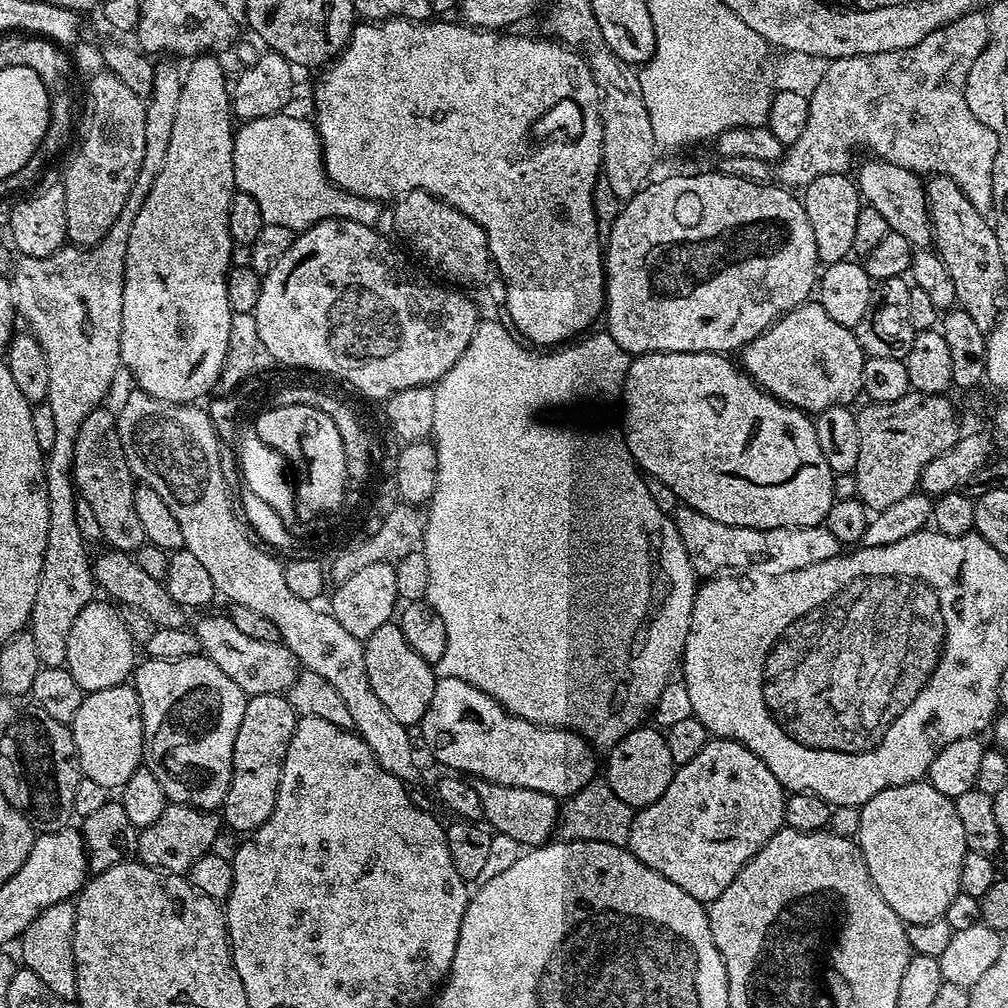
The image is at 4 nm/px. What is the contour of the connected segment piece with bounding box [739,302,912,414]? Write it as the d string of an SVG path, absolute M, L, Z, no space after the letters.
M805 302L781 316L758 338L745 344L739 356L748 377L763 392L809 414L835 404L851 405L863 388L867 399L878 404L898 402L912 388L905 361L873 356L866 359L855 331L838 326L818 302Z

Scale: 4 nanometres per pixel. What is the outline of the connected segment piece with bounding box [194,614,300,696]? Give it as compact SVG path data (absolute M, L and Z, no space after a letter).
M229 615L204 616L194 625L194 631L200 637L203 655L214 662L228 678L238 683L239 688L247 696L283 693L293 684L300 671L299 660L283 643L264 643L258 638L247 637L234 625Z

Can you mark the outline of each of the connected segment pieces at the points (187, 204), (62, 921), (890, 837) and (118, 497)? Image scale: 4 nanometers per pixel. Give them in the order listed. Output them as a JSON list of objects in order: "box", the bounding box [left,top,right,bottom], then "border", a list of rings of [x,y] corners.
[{"box":[120,54,237,406],"border":[[[209,54],[206,56],[197,56],[191,61],[192,64],[183,73],[182,79],[184,85],[180,91],[178,98],[178,114],[174,114],[174,131],[170,133],[170,150],[166,150],[166,162],[162,166],[162,170],[158,174],[158,178],[154,178],[154,186],[150,186],[150,194],[146,194],[146,202],[142,202],[142,210],[138,210],[138,218],[134,218],[134,226],[130,226],[130,242],[126,246],[126,266],[124,267],[124,285],[122,286],[122,338],[120,339],[120,363],[130,375],[136,379],[135,387],[141,392],[145,392],[147,396],[153,396],[159,400],[165,400],[171,404],[178,404],[181,406],[192,406],[207,394],[211,388],[215,389],[220,383],[220,375],[222,374],[222,366],[226,362],[226,350],[230,346],[230,322],[234,315],[232,307],[230,306],[230,294],[228,293],[228,270],[232,265],[232,248],[234,241],[230,230],[228,229],[228,215],[230,214],[230,202],[232,201],[232,193],[237,191],[236,179],[234,178],[234,146],[232,145],[234,139],[234,117],[232,114],[232,102],[230,99],[230,80],[224,77],[224,68],[219,64],[215,55]]]},{"box":[19,900,76,1002],"border":[[[63,900],[54,906],[46,906],[30,926],[20,935],[19,959],[23,967],[34,970],[54,994],[65,1002],[76,1000],[76,959],[74,958],[74,926],[76,925],[76,905],[72,900]]]},{"box":[854,780,969,925],"border":[[[916,780],[913,784],[894,786],[874,794],[859,810],[860,825],[854,839],[860,846],[862,858],[866,858],[866,870],[870,870],[878,894],[886,898],[890,910],[894,910],[905,925],[934,922],[944,917],[946,906],[961,892],[962,858],[969,851],[955,799],[934,790],[934,786],[924,780]]]},{"box":[72,406,145,553],"border":[[[108,406],[92,410],[79,427],[78,437],[75,439],[72,475],[81,499],[89,502],[91,510],[97,515],[103,541],[111,549],[131,553],[145,543],[145,530],[134,507],[133,490],[136,482],[118,437],[115,411],[108,409]]]}]

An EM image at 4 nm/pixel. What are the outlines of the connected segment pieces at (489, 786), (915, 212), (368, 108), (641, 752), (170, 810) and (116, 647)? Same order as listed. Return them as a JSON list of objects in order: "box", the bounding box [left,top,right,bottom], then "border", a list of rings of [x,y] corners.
[{"box":[475,778,562,846],"border":[[[483,778],[475,781],[475,787],[478,792],[478,799],[482,802],[482,810],[484,811],[484,820],[487,827],[493,833],[505,836],[508,840],[513,840],[516,844],[528,844],[524,846],[539,846],[547,844],[553,839],[552,831],[557,831],[558,825],[561,823],[562,804],[551,796],[548,790],[534,790],[531,786],[521,786],[519,784],[496,784],[493,780]]]},{"box":[854,164,932,249],"border":[[[897,164],[891,165],[890,170],[884,170],[888,172],[867,172],[858,168],[855,169],[854,179],[860,189],[861,201],[882,214],[889,232],[902,234],[913,249],[927,249],[932,244],[932,219],[928,214],[925,181],[917,173],[906,170],[906,166]]]},{"box":[314,18,606,345],"border":[[[393,18],[379,22],[360,22],[352,29],[348,45],[340,51],[339,56],[331,64],[319,73],[319,76],[321,75],[320,81],[316,84],[314,123],[316,131],[320,134],[320,147],[324,149],[324,170],[328,173],[329,180],[337,188],[367,200],[396,202],[407,192],[426,191],[431,196],[444,200],[450,206],[456,207],[457,210],[472,217],[479,227],[484,228],[488,239],[491,263],[494,265],[495,271],[496,268],[500,271],[500,276],[504,279],[504,308],[508,311],[509,318],[512,319],[513,325],[511,324],[511,327],[529,345],[563,345],[565,342],[587,333],[589,331],[587,328],[599,316],[601,319],[606,308],[602,229],[596,220],[594,198],[592,197],[602,176],[604,121],[599,111],[588,110],[584,113],[584,129],[576,139],[552,138],[541,143],[541,148],[536,148],[533,152],[526,153],[525,156],[508,156],[508,152],[519,150],[524,135],[528,136],[533,131],[535,121],[542,118],[560,99],[570,99],[577,95],[576,87],[579,86],[580,80],[576,76],[587,77],[589,75],[588,65],[581,53],[551,38],[539,40],[536,36],[511,36],[512,32],[508,30],[488,31],[472,28],[463,22],[447,24],[444,20],[438,20],[417,22]]]},{"box":[602,726,674,810],"border":[[[641,726],[630,730],[615,744],[607,749],[608,765],[603,765],[602,776],[618,798],[629,804],[633,810],[653,804],[670,786],[674,765],[670,758],[670,750],[666,747],[664,732],[659,727]]]},{"box":[134,802,222,874],"border":[[[169,802],[166,810],[150,826],[139,829],[134,840],[134,852],[139,863],[158,869],[159,872],[186,874],[206,853],[212,851],[214,838],[222,830],[222,820],[215,811],[207,808],[195,808],[189,804],[173,804]]]},{"box":[66,598,138,694],"border":[[[96,598],[84,607],[79,620],[70,629],[70,642],[66,642],[67,670],[74,674],[74,682],[82,686],[85,694],[125,683],[133,675],[138,663],[138,648],[126,630],[126,622],[117,618],[117,609],[111,603],[108,605],[103,602],[108,603]]]}]

